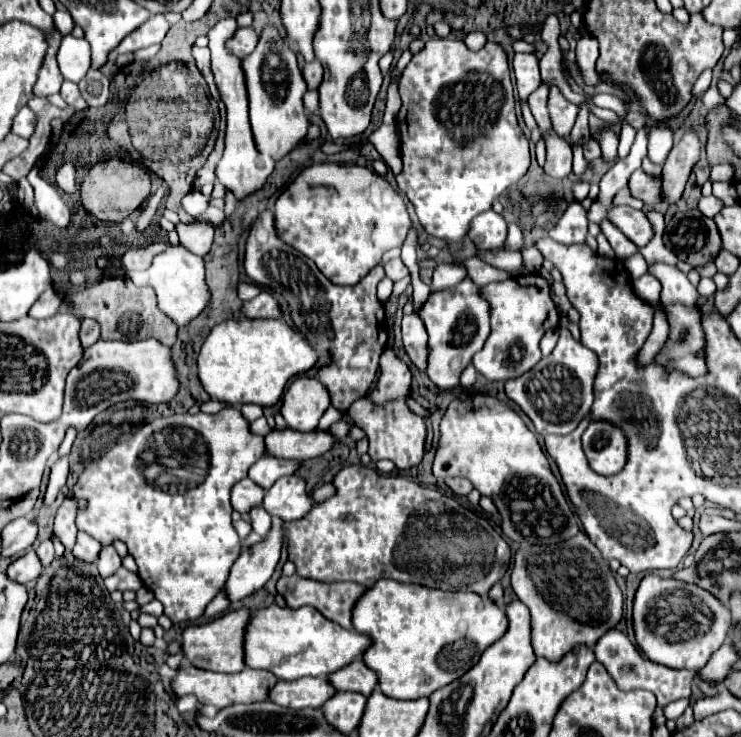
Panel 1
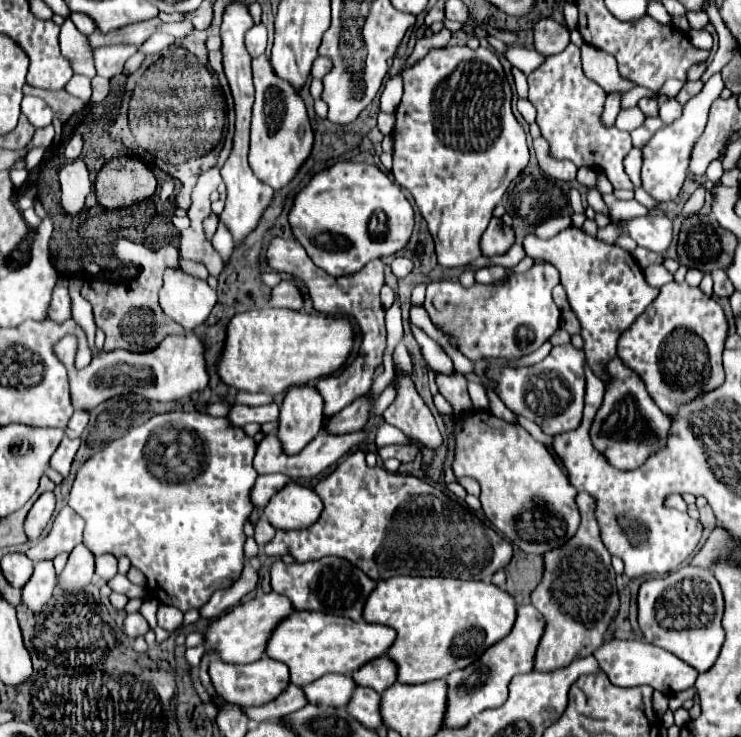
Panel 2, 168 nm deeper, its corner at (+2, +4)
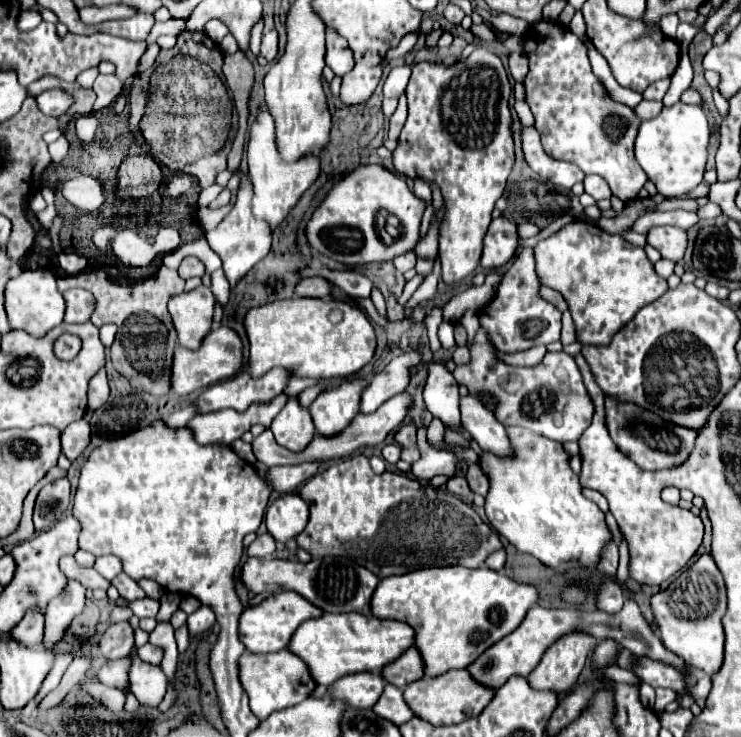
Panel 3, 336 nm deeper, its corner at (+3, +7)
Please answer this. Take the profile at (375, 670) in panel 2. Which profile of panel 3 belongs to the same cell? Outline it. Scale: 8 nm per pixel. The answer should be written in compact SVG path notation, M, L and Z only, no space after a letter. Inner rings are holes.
M410 647L410 651L406 651L406 655L398 659L398 663L390 663L390 667L382 671L382 675L388 683L404 689L406 685L424 677L424 659L416 647Z

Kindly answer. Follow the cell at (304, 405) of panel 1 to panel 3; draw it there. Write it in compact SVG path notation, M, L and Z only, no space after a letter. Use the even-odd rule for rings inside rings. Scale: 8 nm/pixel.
M290 399L284 411L276 415L270 429L274 433L276 443L294 453L304 451L314 439L314 423L310 423L310 413L308 409L302 411L296 399Z

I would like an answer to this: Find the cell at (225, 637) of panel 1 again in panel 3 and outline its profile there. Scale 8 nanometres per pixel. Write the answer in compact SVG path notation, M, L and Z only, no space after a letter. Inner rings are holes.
M280 591L280 593L274 593L270 599L262 601L260 605L244 609L244 613L240 617L240 637L242 637L242 643L246 645L246 649L252 653L282 651L288 647L290 637L294 635L294 631L298 629L300 623L304 623L306 619L318 619L322 615L324 615L324 611L320 607L312 605L310 601L306 601L302 595L292 593L292 591Z

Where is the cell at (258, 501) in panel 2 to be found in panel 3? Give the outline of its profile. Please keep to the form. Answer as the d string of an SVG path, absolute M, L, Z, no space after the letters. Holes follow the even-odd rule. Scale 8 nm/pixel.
M298 463L298 465L288 465L288 467L270 467L268 469L268 479L272 481L274 489L278 493L292 493L296 491L304 481L314 477L320 471L322 463Z

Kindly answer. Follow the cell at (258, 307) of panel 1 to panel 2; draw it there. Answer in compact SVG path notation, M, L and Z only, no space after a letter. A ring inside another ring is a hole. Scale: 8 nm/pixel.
M283 280L275 288L271 288L271 294L269 294L269 302L267 304L269 306L275 306L275 308L301 310L303 308L303 298L299 294L299 288L293 282Z

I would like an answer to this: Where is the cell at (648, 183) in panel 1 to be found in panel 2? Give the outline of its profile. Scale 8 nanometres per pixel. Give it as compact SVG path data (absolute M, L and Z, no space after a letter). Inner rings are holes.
M711 76L703 90L693 96L685 106L683 106L683 116L673 122L671 126L663 126L653 140L643 148L643 168L641 168L641 188L651 194L657 202L669 202L675 200L685 178L687 178L687 162L691 154L691 146L695 138L703 132L703 126L707 122L707 110L715 98L719 98L721 90L725 88L721 76Z

